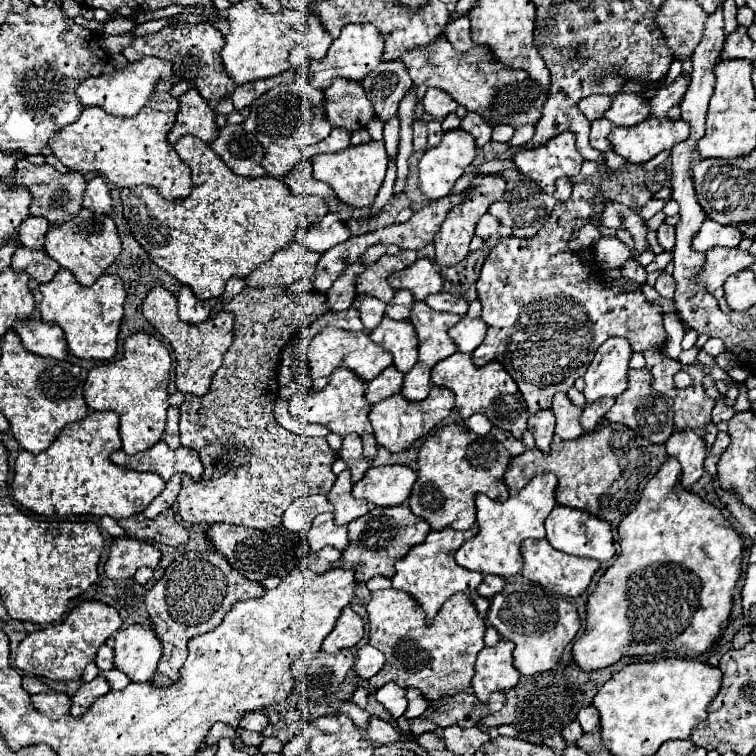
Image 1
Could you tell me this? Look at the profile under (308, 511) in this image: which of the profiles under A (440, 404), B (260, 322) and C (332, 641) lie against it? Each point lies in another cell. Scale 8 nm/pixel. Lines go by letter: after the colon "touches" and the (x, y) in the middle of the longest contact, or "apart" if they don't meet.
A: apart
B: touches (285, 510)
C: apart

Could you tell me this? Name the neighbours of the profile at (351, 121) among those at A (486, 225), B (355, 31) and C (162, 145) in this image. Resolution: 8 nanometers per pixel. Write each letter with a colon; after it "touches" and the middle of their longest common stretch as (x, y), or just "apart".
A: apart
B: touches (344, 78)
C: apart

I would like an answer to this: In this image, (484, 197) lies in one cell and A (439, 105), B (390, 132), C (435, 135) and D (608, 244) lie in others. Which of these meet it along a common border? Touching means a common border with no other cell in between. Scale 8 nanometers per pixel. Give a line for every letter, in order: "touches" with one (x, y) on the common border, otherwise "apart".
A: apart
B: apart
C: apart
D: apart

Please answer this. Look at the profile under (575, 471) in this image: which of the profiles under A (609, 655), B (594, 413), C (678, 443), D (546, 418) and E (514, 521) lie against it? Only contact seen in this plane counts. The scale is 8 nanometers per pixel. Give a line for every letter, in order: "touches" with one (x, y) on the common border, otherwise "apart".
A: touches (640, 493)
B: touches (596, 427)
C: apart
D: touches (549, 447)
E: touches (539, 474)

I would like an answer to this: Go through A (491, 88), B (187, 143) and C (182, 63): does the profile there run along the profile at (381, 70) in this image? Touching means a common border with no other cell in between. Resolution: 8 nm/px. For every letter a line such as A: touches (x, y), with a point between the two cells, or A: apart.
A: touches (408, 71)
B: apart
C: apart

